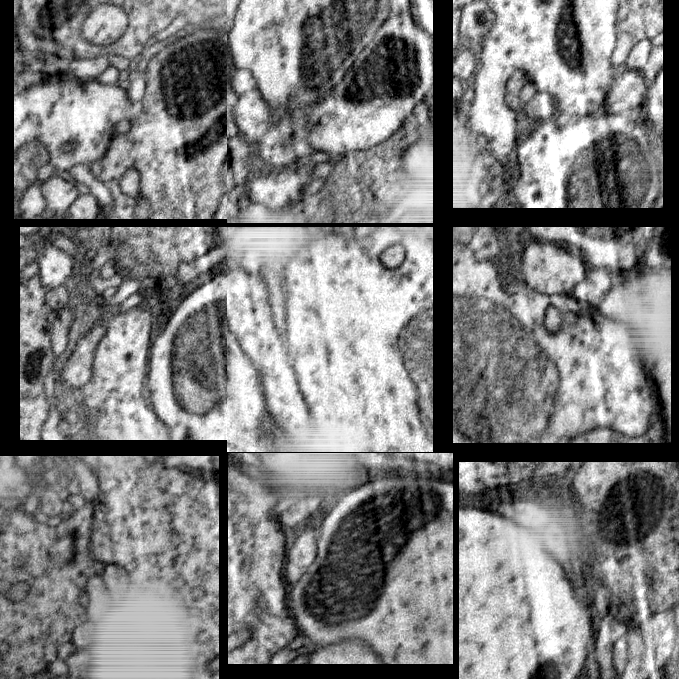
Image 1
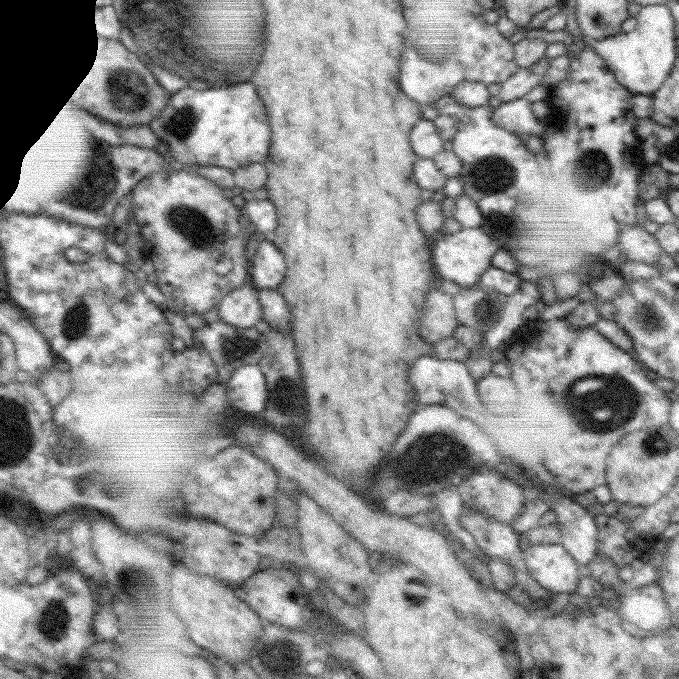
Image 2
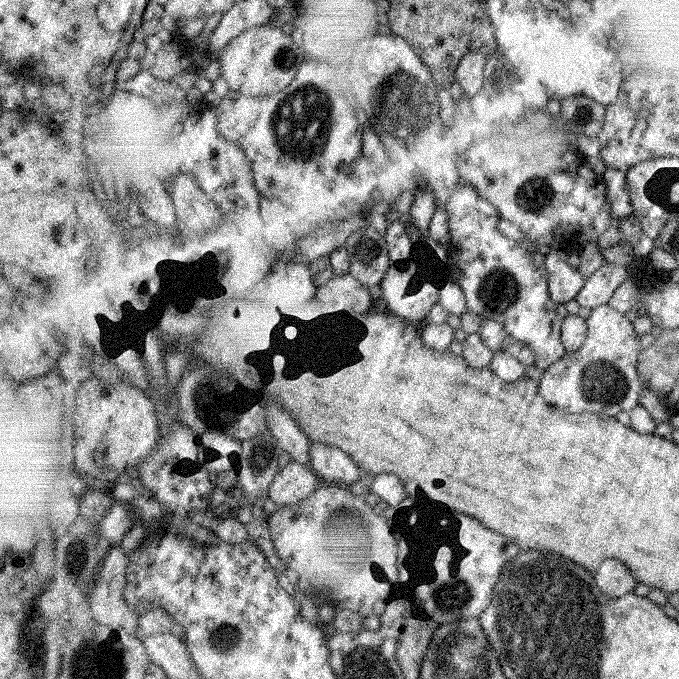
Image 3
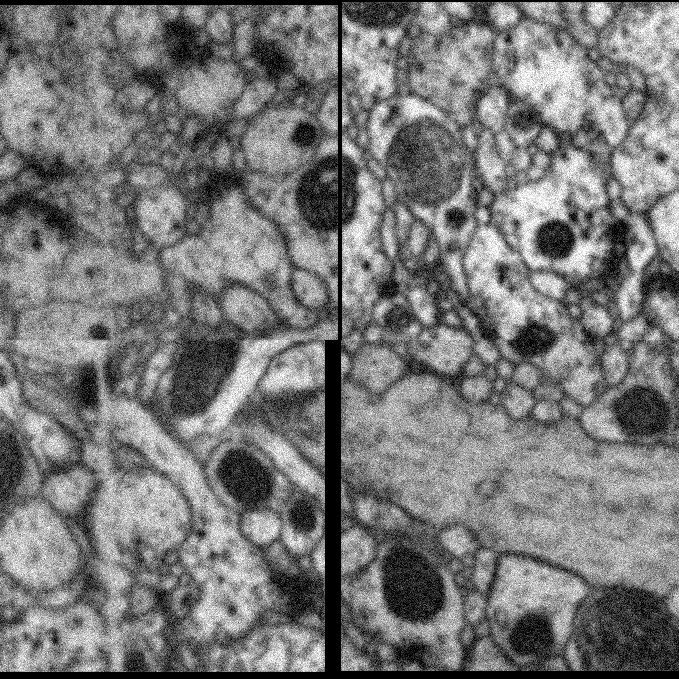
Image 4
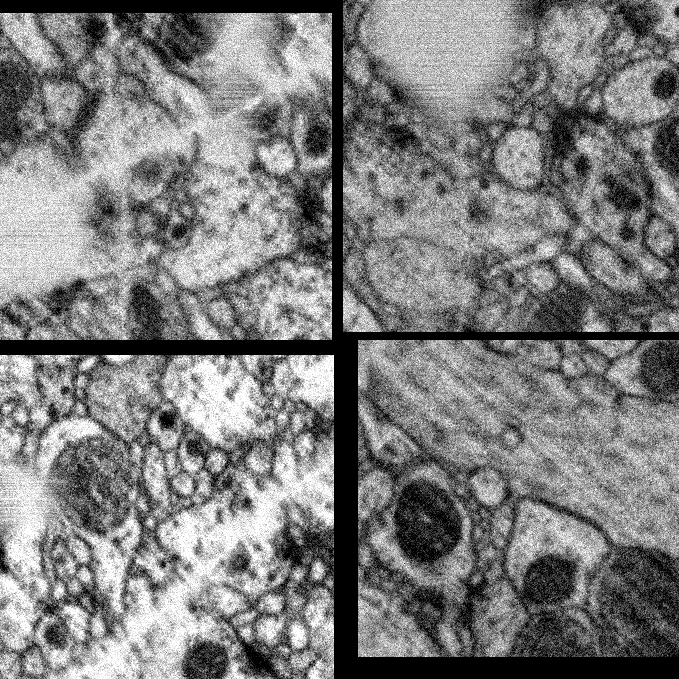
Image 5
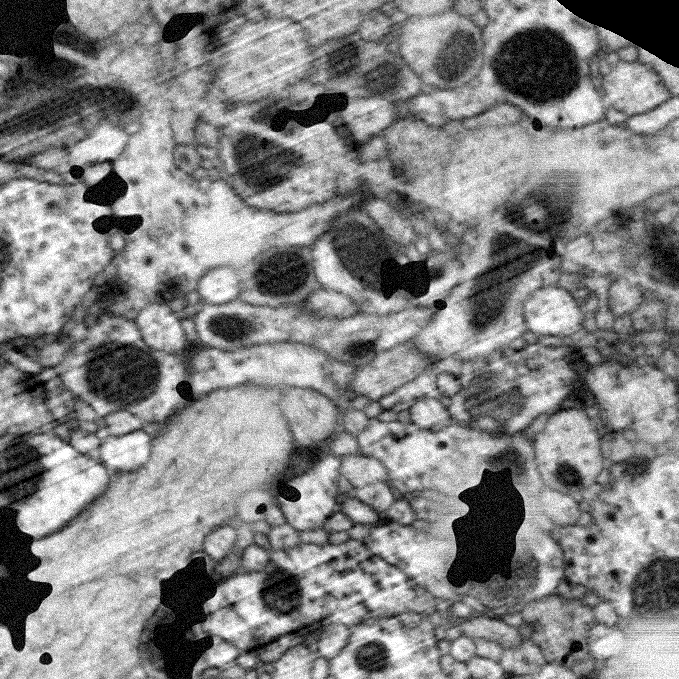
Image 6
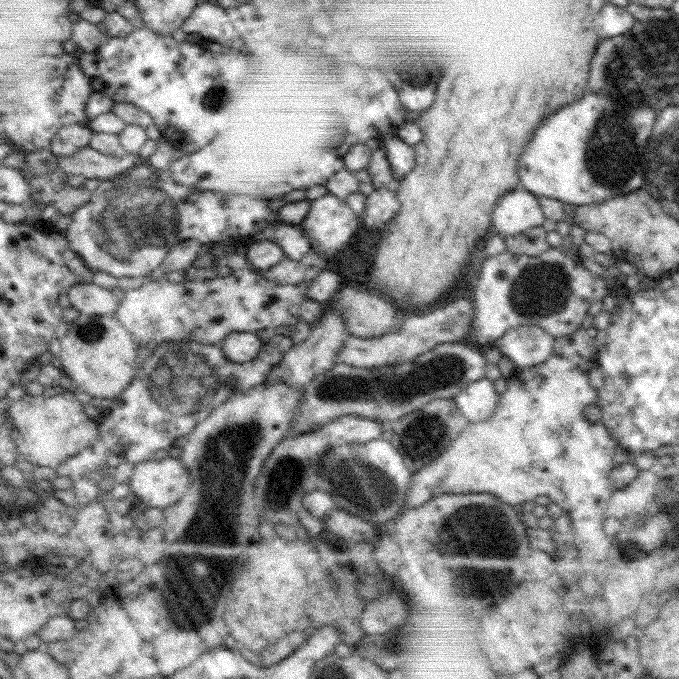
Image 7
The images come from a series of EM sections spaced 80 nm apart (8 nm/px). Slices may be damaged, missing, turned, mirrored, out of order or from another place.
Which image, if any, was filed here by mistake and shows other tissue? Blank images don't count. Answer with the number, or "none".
1

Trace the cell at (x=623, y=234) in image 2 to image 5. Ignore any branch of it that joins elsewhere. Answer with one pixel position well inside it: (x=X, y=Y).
(x=158, y=484)

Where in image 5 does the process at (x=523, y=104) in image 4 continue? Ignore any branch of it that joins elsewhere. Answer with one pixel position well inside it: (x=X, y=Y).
(x=194, y=449)

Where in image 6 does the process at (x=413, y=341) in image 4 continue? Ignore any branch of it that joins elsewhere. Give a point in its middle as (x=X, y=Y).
(x=306, y=502)

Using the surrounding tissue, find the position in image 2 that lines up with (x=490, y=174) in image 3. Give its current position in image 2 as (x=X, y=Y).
(x=598, y=222)

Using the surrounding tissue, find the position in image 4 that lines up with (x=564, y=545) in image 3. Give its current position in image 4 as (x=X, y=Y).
(x=631, y=577)

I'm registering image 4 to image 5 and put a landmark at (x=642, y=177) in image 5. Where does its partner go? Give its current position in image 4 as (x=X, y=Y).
(x=287, y=229)

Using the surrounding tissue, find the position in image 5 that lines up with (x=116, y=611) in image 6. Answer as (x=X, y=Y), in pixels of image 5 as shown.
(x=648, y=433)

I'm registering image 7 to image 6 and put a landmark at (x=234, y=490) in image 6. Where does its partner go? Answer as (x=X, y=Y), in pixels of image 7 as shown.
(x=400, y=214)

